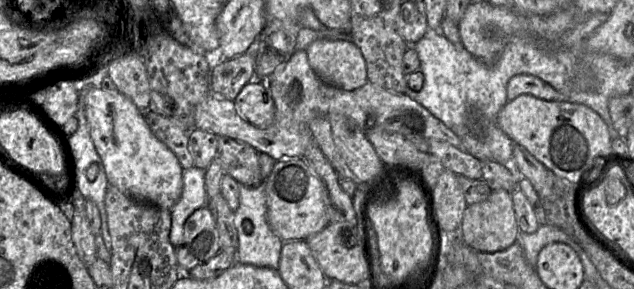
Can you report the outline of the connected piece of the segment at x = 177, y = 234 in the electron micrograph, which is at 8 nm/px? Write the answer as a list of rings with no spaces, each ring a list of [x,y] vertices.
[[[195,166],[183,169],[182,181],[181,196],[171,209],[169,240],[174,247],[181,243],[186,219],[195,210],[208,204],[205,189],[205,170]]]

